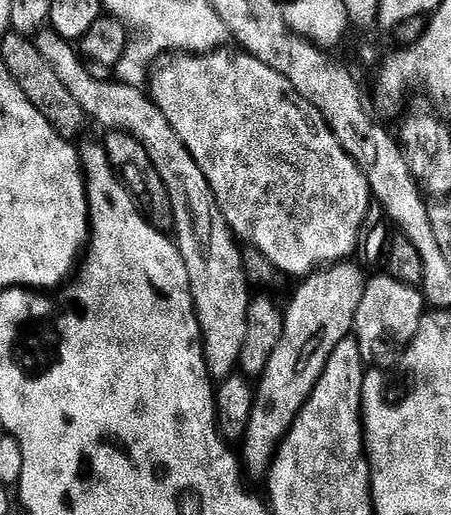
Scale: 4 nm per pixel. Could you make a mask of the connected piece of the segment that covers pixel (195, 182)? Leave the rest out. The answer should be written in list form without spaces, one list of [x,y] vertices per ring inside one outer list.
[[[52,28],[39,29],[33,42],[91,122],[103,125],[106,131],[124,131],[132,135],[132,139],[136,139],[140,147],[148,151],[148,159],[152,159],[152,167],[156,167],[156,175],[160,175],[168,191],[172,240],[184,259],[184,267],[188,267],[188,283],[202,332],[206,366],[215,382],[231,376],[238,369],[240,350],[248,328],[252,285],[246,275],[243,250],[238,250],[240,242],[228,227],[220,211],[220,203],[216,203],[216,195],[212,195],[212,187],[204,171],[200,171],[200,163],[192,159],[192,151],[184,147],[184,139],[180,139],[180,135],[176,135],[176,127],[164,119],[164,111],[160,111],[149,92],[123,85],[117,79],[92,79],[79,50],[56,35]]]

